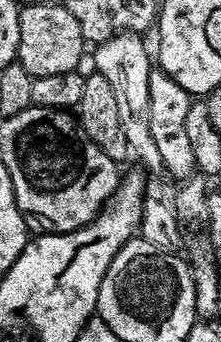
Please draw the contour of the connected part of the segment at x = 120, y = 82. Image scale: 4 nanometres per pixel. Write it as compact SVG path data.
M118 33L108 41L98 42L95 49L94 72L105 75L106 81L113 87L117 98L117 115L121 115L121 127L125 130L125 139L129 143L133 157L136 157L147 169L162 170L161 151L153 141L153 131L149 131L149 75L153 68L153 57L147 54L143 46L144 38L133 33Z

